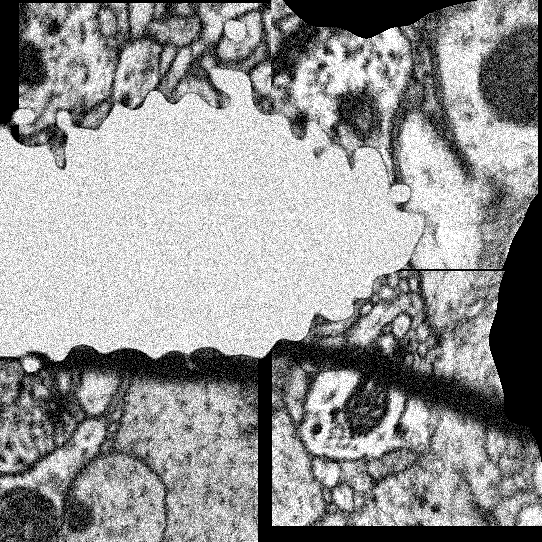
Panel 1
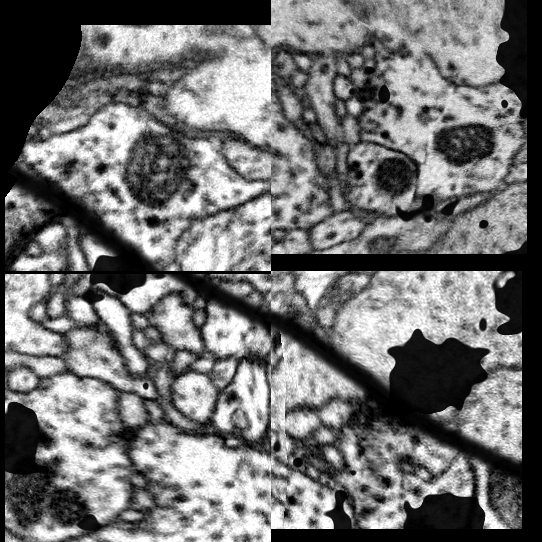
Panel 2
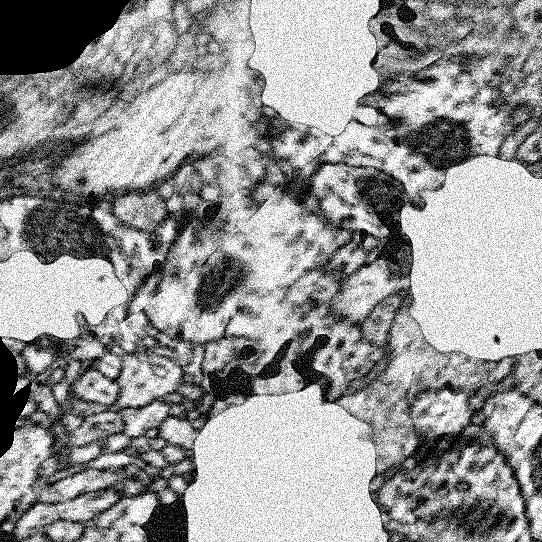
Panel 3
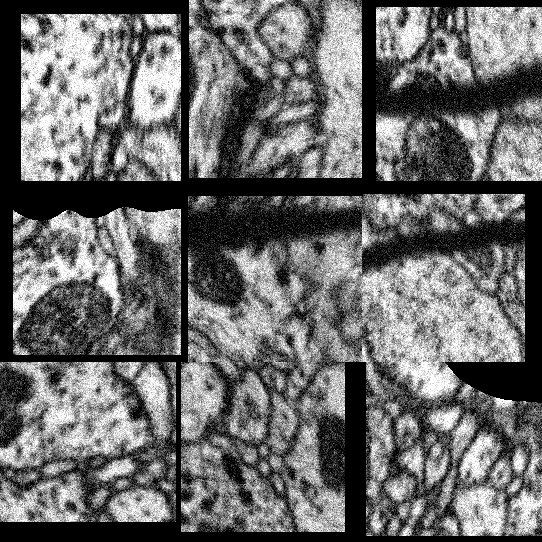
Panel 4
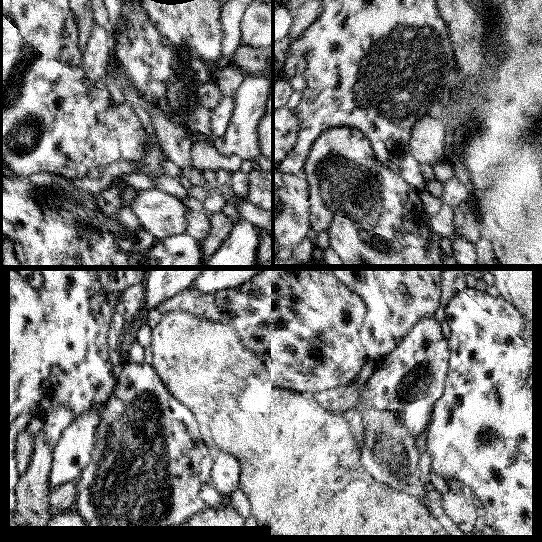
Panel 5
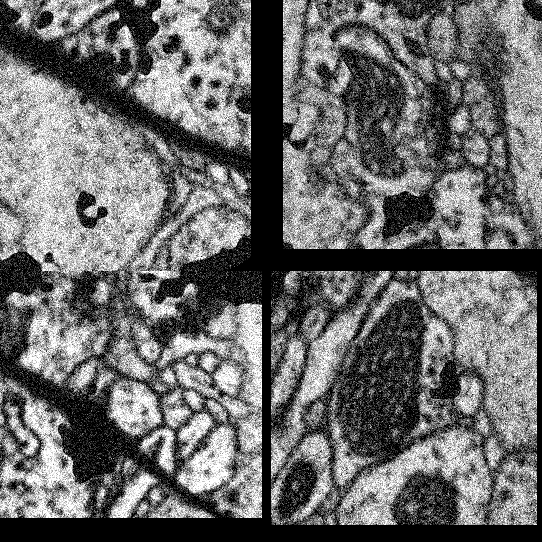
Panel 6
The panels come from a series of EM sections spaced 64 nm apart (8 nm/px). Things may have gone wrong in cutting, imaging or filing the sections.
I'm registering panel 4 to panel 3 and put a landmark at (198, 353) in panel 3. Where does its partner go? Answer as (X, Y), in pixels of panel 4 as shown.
(288, 397)

